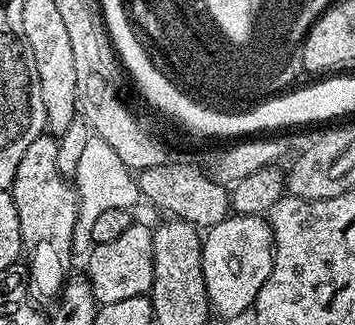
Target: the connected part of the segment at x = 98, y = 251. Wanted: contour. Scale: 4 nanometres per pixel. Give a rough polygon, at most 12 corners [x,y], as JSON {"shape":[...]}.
{"shape":[[135,223],[88,250],[98,306],[146,296],[152,228]]}

